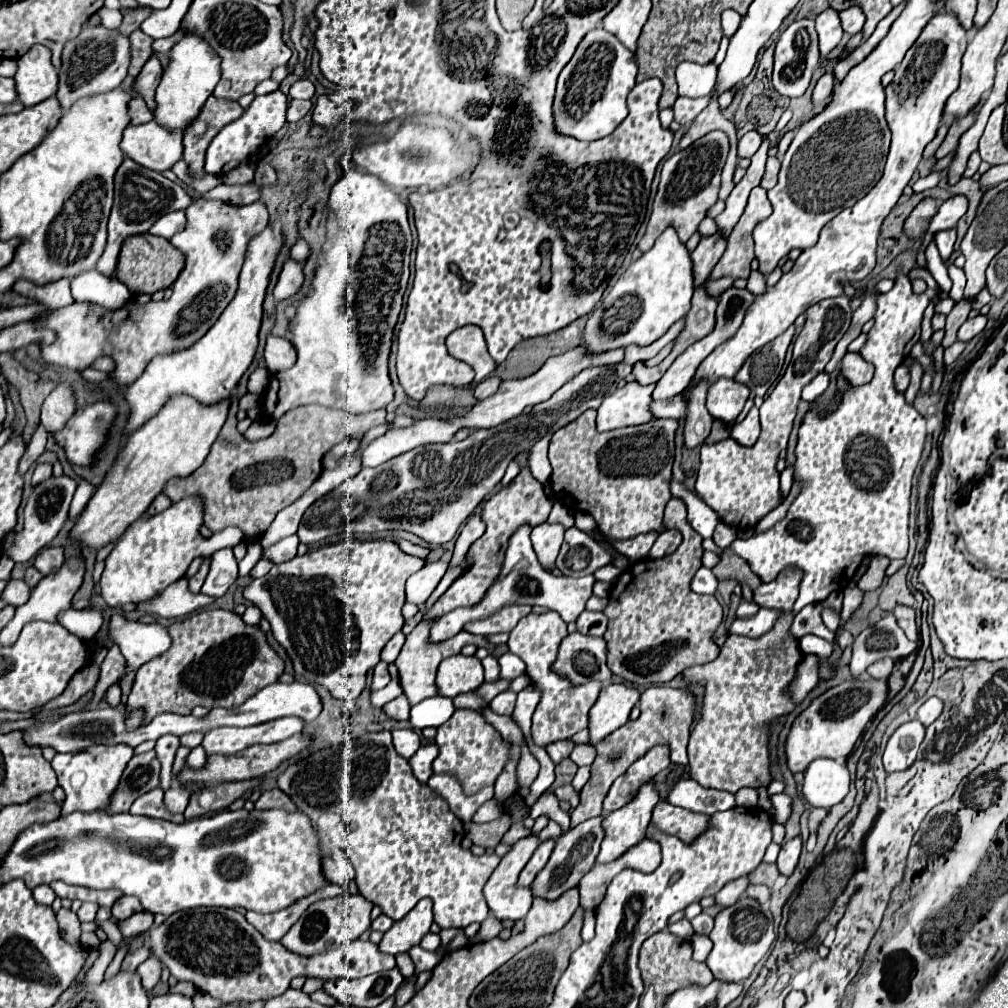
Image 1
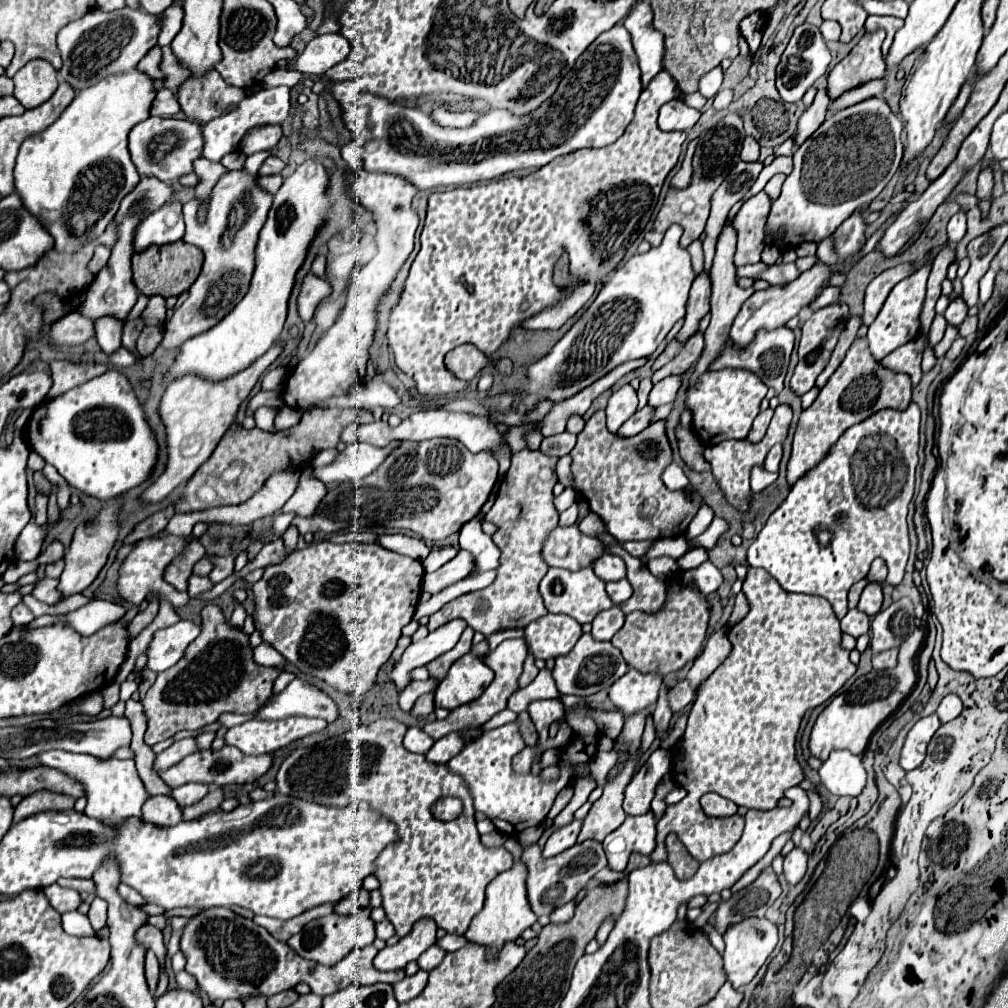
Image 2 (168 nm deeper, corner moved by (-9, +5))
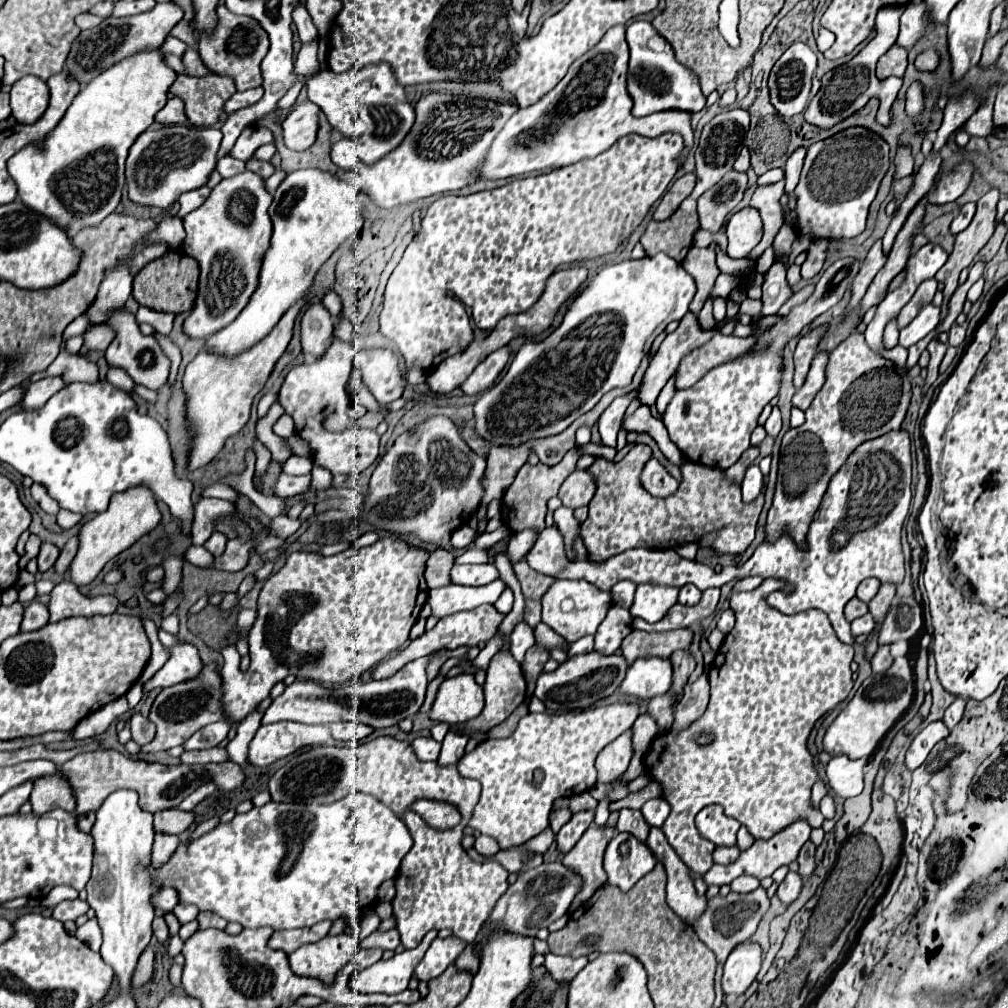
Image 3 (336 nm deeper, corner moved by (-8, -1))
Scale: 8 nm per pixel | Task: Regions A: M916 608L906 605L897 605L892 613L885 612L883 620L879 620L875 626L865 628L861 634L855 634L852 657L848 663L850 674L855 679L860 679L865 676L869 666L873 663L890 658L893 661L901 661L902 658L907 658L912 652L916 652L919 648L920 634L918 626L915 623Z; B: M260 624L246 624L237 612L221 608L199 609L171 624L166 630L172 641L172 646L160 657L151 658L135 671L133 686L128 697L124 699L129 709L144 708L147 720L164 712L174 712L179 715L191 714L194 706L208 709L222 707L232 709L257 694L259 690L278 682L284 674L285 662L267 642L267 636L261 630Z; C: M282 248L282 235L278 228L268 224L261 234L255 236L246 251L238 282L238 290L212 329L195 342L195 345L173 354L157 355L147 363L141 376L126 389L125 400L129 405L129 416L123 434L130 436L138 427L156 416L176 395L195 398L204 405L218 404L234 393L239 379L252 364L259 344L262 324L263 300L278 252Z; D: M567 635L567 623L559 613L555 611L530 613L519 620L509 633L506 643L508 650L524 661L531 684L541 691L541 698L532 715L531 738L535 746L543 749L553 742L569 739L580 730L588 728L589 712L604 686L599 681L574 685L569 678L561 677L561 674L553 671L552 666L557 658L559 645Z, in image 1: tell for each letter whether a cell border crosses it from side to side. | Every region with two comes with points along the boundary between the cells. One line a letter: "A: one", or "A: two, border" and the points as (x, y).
A: two, border (893, 612), (896, 623), (904, 633), (911, 640), (918, 642)
B: one
C: one
D: one

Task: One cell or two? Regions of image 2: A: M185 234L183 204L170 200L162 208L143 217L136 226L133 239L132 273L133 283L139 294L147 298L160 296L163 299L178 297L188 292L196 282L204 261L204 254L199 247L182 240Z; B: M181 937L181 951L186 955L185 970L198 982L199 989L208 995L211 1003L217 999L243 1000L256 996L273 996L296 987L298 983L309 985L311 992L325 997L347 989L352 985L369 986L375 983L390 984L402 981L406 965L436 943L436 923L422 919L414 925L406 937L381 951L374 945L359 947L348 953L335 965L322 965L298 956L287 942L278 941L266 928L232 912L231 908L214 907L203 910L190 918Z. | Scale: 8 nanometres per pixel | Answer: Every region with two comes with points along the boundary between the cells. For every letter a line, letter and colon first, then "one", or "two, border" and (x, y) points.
A: two, border (181, 240), (165, 244), (152, 244), (133, 254)
B: two, border (378, 950), (372, 960), (373, 966), (376, 969), (383, 971), (404, 969)

